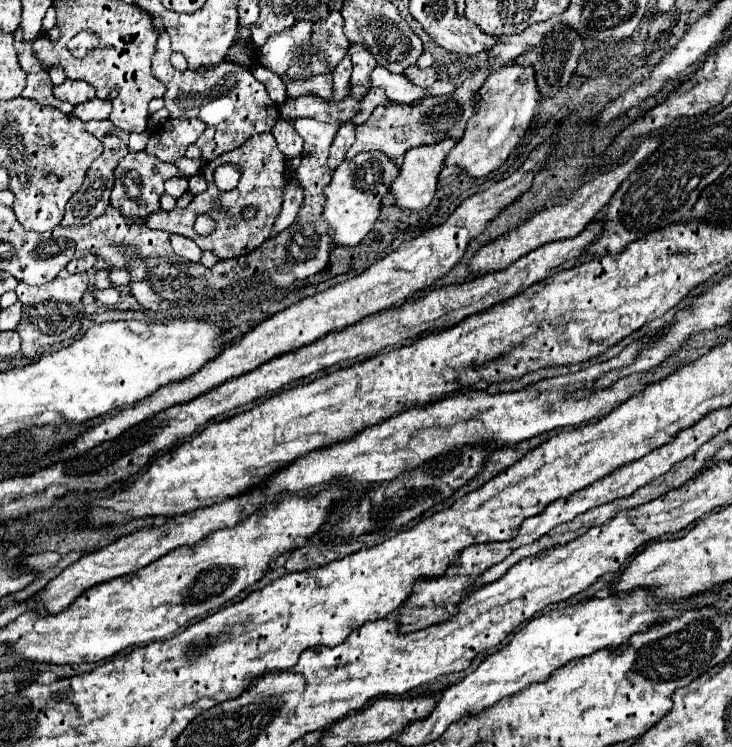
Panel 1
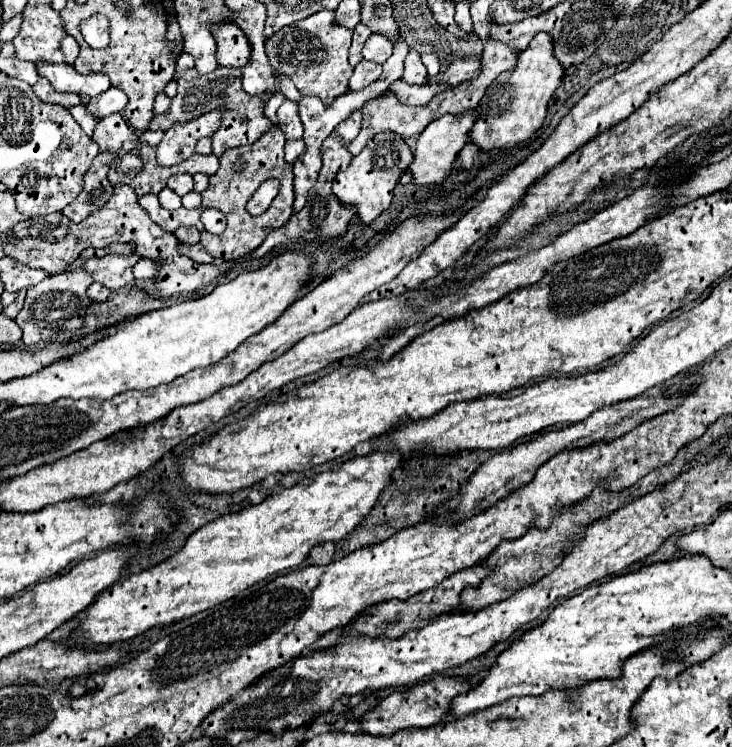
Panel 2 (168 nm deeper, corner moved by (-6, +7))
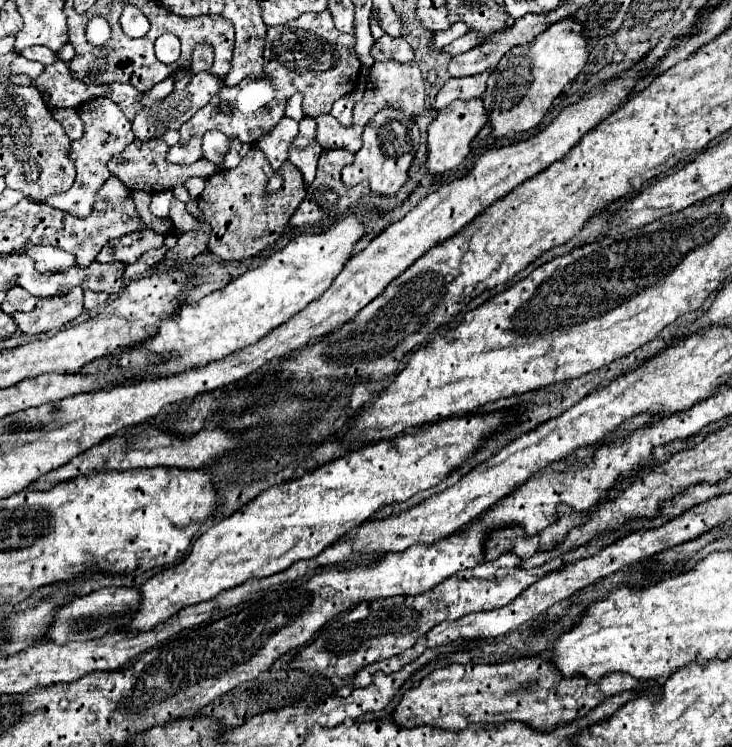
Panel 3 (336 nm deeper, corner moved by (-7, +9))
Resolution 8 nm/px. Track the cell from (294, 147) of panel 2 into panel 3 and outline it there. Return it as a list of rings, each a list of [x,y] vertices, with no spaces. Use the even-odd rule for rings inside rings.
[[[283,117],[269,133],[261,135],[253,145],[265,153],[273,169],[279,169],[287,159],[289,145],[299,133],[299,123],[291,117]]]

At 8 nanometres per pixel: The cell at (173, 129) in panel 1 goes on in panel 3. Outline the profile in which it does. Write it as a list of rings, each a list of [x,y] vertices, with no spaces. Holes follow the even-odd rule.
[[[325,9],[321,13],[307,13],[293,19],[287,25],[267,29],[265,39],[265,61],[263,77],[259,81],[243,79],[235,87],[223,87],[207,107],[199,109],[193,119],[183,123],[181,139],[169,149],[167,161],[171,163],[195,163],[201,157],[201,141],[205,131],[219,129],[231,139],[243,143],[253,143],[259,135],[269,133],[275,123],[283,117],[285,101],[295,93],[303,93],[303,113],[321,115],[329,113],[331,105],[351,93],[357,85],[361,63],[355,53],[355,37],[341,33],[333,25],[331,13]]]

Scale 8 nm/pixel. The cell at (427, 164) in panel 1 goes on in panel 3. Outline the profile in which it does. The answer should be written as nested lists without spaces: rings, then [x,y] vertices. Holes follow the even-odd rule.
[[[469,99],[469,101],[455,101],[441,109],[433,123],[429,125],[429,157],[427,157],[427,169],[431,173],[445,173],[455,169],[471,151],[471,141],[477,137],[477,133],[487,123],[487,109],[483,107],[481,99]]]

